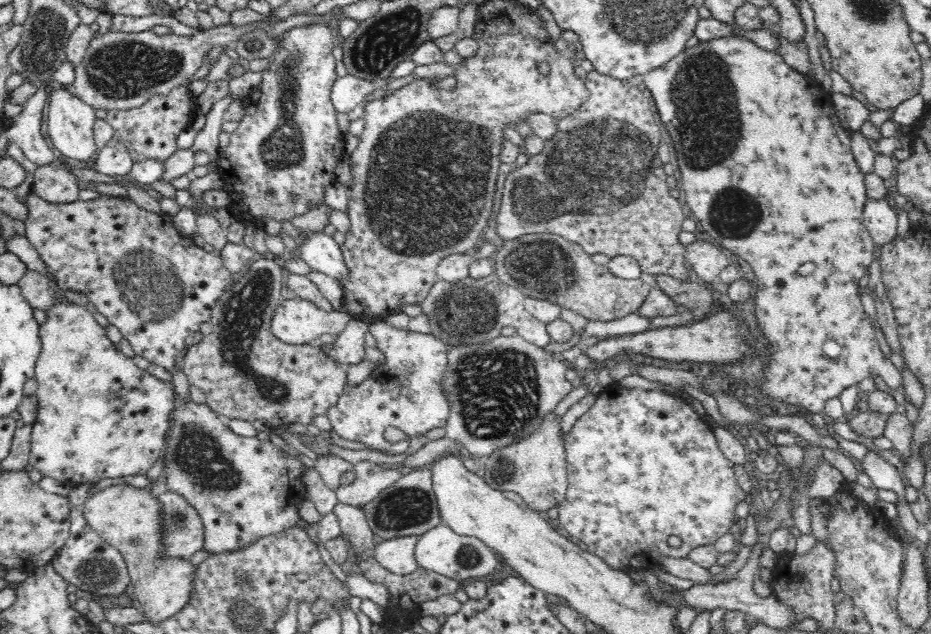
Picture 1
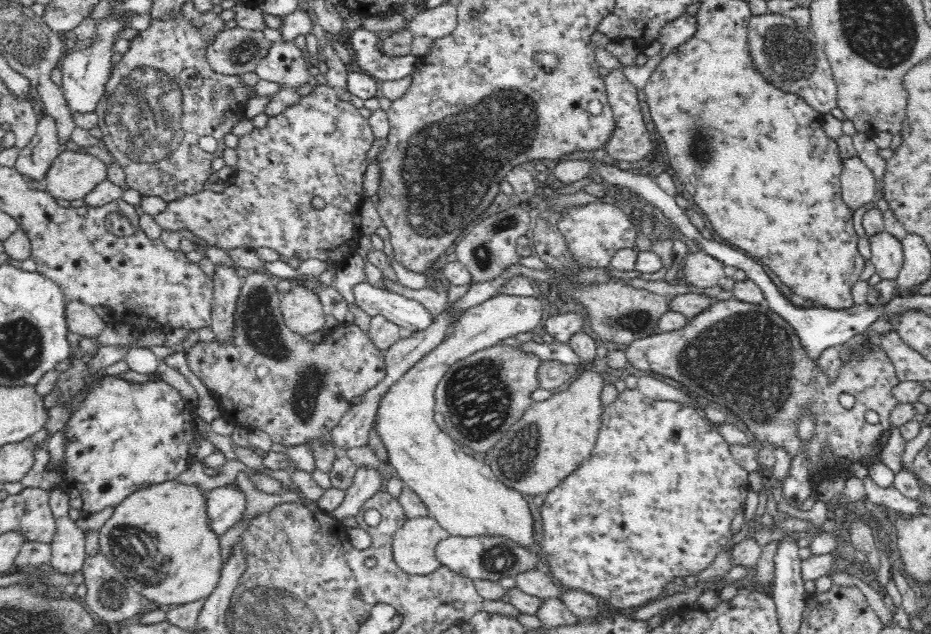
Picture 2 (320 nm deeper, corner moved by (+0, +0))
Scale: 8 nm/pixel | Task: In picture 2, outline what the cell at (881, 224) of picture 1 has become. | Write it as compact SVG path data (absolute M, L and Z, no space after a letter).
M879 232L869 238L871 262L882 280L894 282L903 265L903 246L888 232Z

